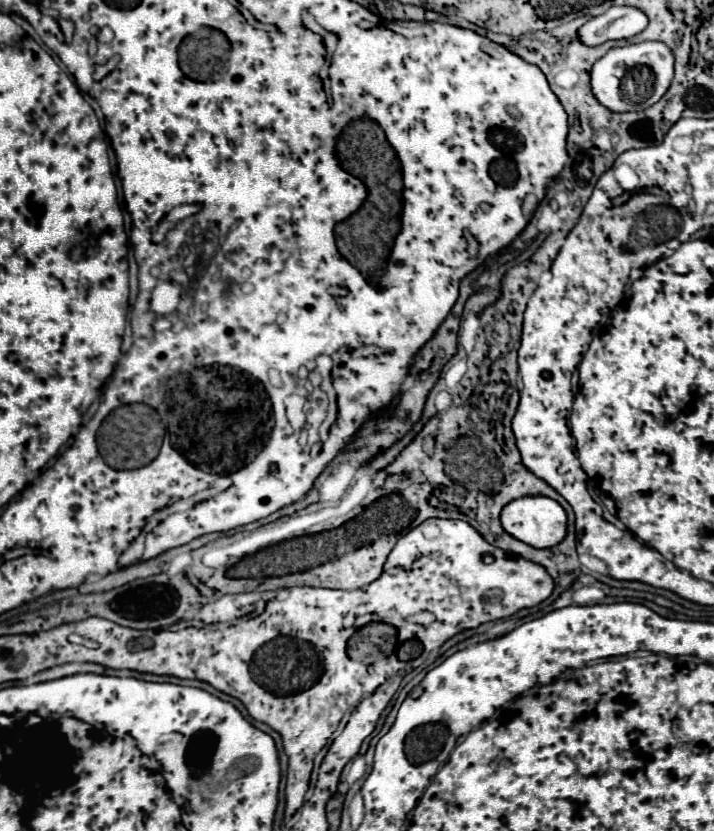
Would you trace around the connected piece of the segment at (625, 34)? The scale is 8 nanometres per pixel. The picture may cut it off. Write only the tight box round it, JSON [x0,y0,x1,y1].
[579,6,649,46]

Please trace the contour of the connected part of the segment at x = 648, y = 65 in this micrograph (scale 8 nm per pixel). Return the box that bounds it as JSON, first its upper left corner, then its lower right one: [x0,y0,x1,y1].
[591,42,675,112]

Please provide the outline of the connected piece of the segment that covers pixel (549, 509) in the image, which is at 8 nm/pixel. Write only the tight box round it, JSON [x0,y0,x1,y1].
[501,496,567,548]

